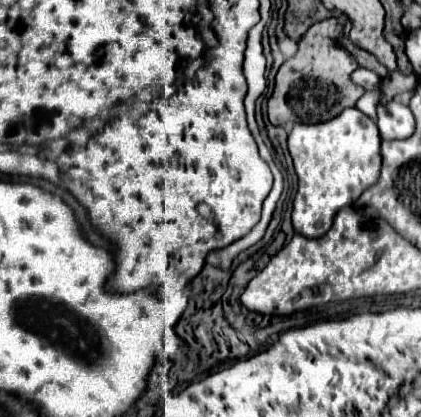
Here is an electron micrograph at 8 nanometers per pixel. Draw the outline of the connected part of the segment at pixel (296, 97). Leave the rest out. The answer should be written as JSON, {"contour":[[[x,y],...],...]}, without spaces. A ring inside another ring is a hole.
{"contour":[[[327,18],[313,24],[303,38],[299,40],[299,50],[293,58],[289,58],[277,72],[275,90],[267,104],[267,114],[271,124],[285,124],[285,122],[303,122],[303,124],[317,124],[335,118],[341,110],[355,106],[355,102],[365,94],[363,88],[351,84],[349,76],[357,68],[357,62],[351,54],[343,52],[337,45],[340,34],[337,26],[340,20]],[[301,78],[303,78],[303,94],[301,94]]]}

